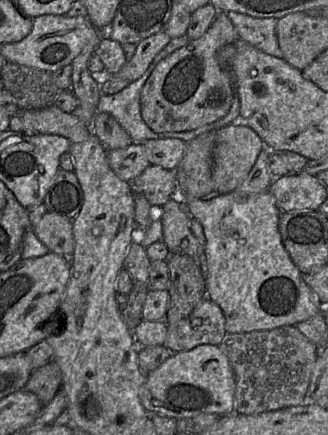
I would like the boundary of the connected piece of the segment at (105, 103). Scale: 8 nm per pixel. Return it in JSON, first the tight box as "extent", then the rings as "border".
{"extent":[97,35,190,143],"border":[[[187,35],[171,41],[155,57],[145,74],[131,82],[126,88],[113,95],[102,95],[97,105],[97,113],[112,115],[129,134],[133,142],[145,143],[148,140],[160,139],[161,136],[151,130],[141,116],[140,95],[142,88],[156,64],[175,50],[185,46],[190,39]]]}

